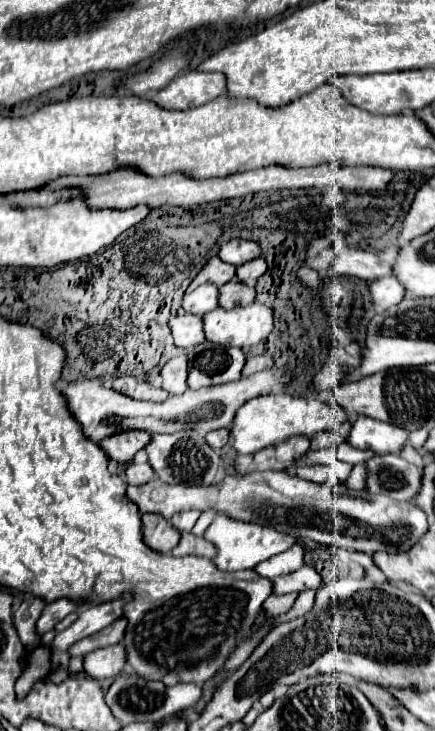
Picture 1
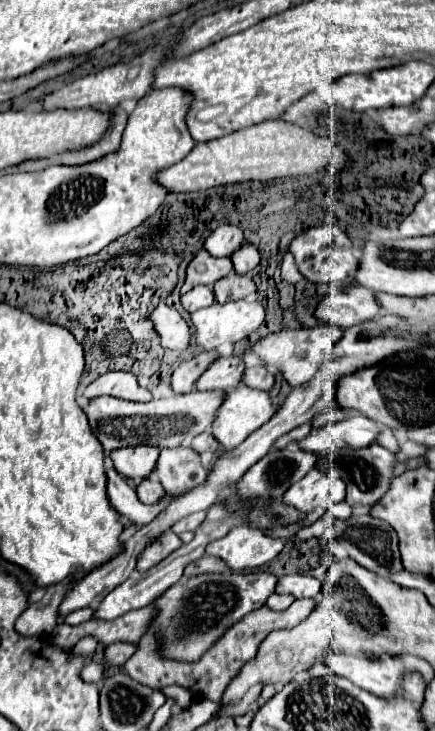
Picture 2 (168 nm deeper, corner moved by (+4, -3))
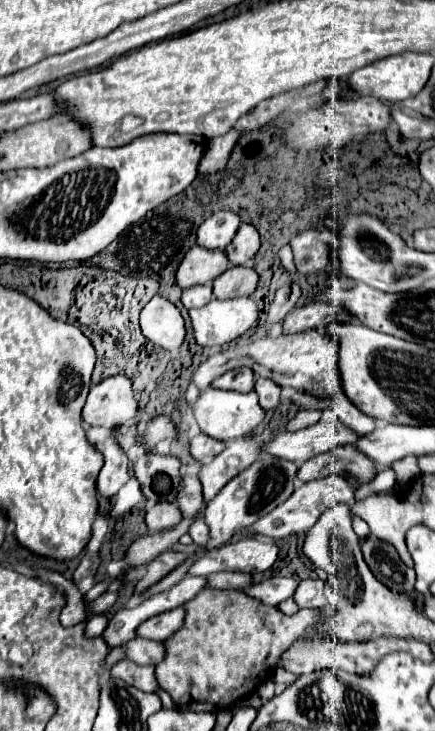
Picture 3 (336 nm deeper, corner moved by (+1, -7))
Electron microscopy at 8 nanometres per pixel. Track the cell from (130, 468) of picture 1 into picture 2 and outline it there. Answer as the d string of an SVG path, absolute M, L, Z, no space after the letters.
M146 478L146 480L142 480L138 484L136 492L138 492L138 500L144 502L144 504L156 504L156 502L160 502L166 496L166 492L164 492L162 484L158 482L158 478Z

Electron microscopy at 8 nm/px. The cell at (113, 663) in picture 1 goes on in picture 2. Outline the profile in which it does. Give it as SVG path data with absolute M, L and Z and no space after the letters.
M114 642L106 648L106 660L114 666L124 666L124 662L136 652L136 644L130 642Z

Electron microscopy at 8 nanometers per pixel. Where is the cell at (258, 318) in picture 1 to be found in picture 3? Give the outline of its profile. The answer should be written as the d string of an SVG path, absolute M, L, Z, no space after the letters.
M251 298L211 300L209 306L189 310L191 326L199 346L223 346L243 336L259 316Z

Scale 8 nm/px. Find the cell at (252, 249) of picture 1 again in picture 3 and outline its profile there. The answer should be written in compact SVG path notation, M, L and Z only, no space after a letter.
M227 210L215 212L199 226L197 240L207 250L225 250L225 246L229 246L229 242L233 240L233 234L237 234L239 224L241 220L237 214Z

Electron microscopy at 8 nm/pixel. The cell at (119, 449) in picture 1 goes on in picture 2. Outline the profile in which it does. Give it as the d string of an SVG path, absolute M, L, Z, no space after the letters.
M136 446L136 448L122 448L114 450L112 462L114 468L126 478L150 478L160 456L158 446Z

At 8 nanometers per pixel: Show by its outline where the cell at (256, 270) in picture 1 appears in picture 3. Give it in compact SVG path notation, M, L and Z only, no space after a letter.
M241 224L233 242L227 246L227 258L233 266L251 266L259 250L259 232L251 224Z

